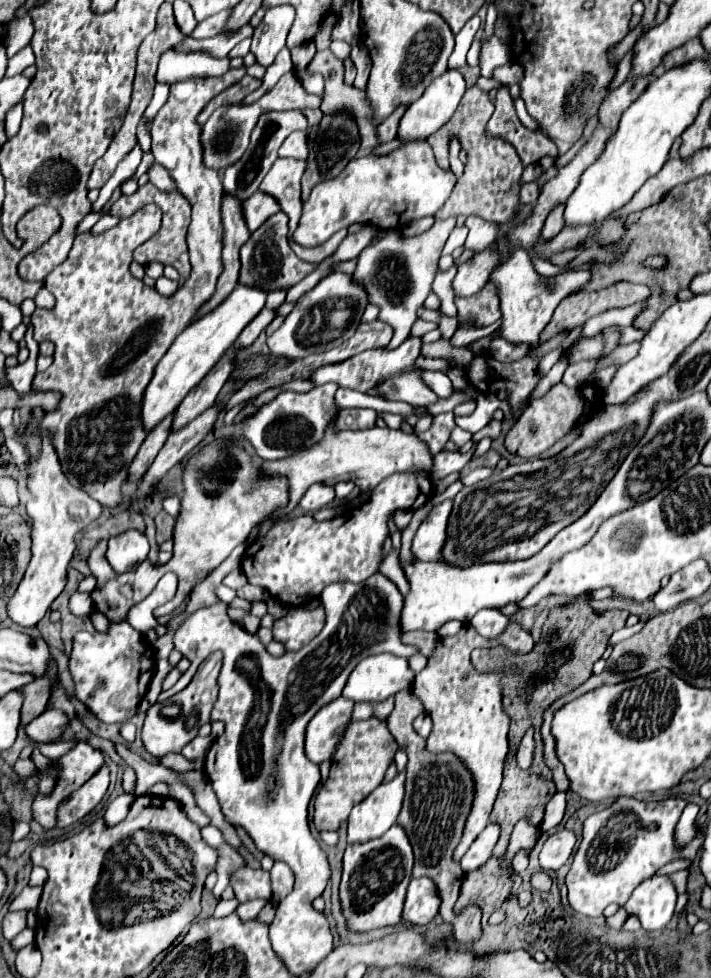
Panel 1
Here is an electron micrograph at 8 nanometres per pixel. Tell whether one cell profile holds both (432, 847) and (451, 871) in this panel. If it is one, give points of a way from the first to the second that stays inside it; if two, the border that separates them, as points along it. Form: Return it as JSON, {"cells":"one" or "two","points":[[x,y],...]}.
{"cells":"one","points":[[447,862]]}

